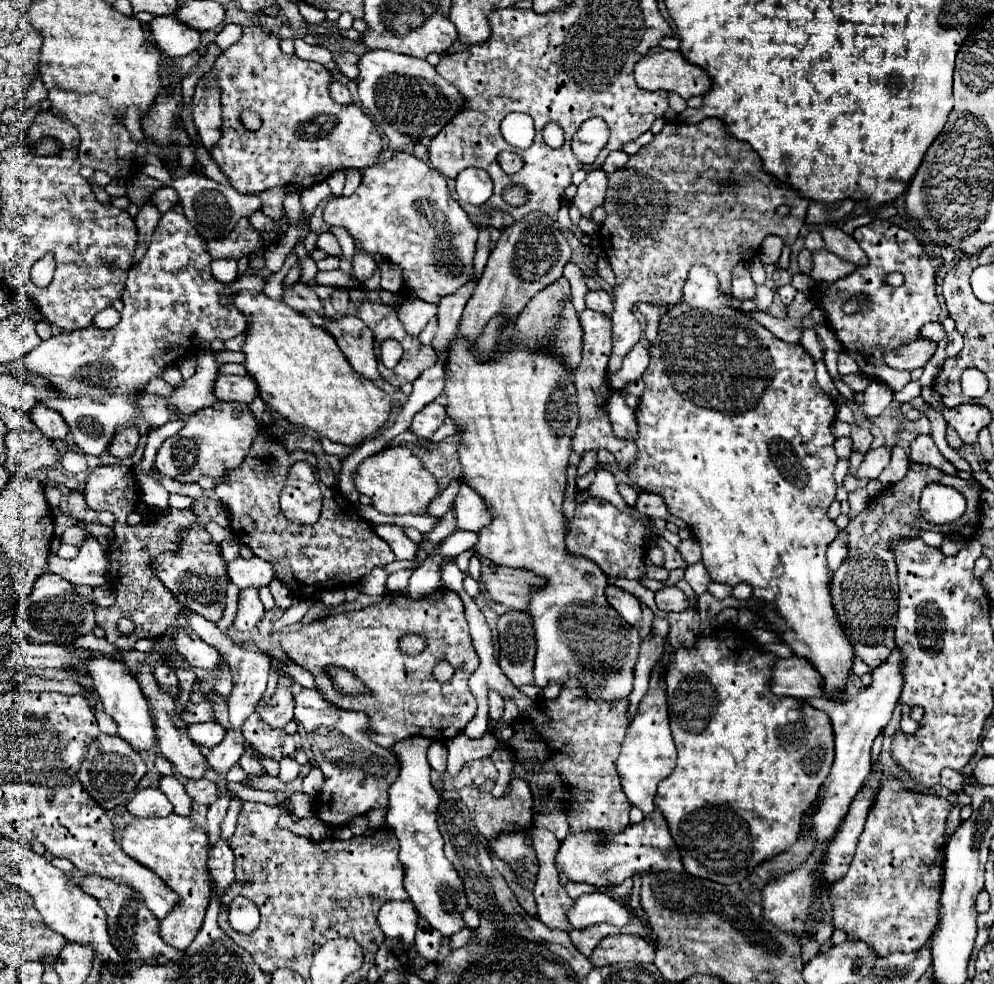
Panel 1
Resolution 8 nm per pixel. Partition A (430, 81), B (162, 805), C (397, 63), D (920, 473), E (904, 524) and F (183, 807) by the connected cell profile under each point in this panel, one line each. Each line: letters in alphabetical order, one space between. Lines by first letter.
A C
B
D E
F

